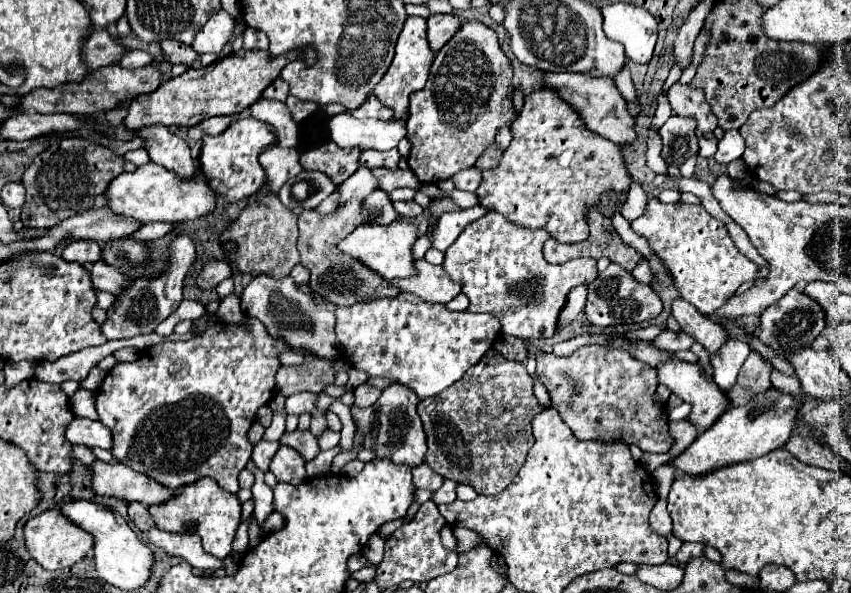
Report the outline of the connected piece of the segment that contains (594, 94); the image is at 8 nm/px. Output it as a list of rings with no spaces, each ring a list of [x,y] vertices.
[[[541,71],[541,81],[543,87],[553,89],[563,101],[567,101],[585,121],[585,125],[589,127],[589,131],[603,135],[605,139],[617,143],[617,145],[625,145],[631,143],[635,139],[635,131],[633,131],[633,117],[627,111],[627,103],[621,97],[621,93],[617,91],[613,79],[605,79],[605,77],[591,77],[591,75],[577,75],[577,73],[549,73],[549,71]]]

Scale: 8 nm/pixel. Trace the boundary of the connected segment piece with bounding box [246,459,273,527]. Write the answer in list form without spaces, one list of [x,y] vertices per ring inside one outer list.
[[[251,459],[246,468],[255,475],[255,485],[251,491],[253,491],[253,499],[255,499],[255,515],[257,515],[259,527],[261,527],[263,521],[267,519],[267,515],[273,511],[273,489],[269,485],[265,485],[263,471],[259,470]]]

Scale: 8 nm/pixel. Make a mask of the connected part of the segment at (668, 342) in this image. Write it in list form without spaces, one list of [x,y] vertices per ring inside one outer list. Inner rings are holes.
[[[665,331],[653,343],[655,343],[655,347],[665,349],[665,351],[685,351],[695,343],[695,339],[691,335],[687,335],[685,331],[679,331],[679,333]]]

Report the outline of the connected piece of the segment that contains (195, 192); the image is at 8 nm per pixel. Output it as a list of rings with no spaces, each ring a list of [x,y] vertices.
[[[151,161],[137,167],[133,173],[119,173],[107,185],[103,195],[107,197],[109,211],[125,219],[135,219],[139,223],[189,221],[189,219],[205,217],[215,209],[215,193],[205,183],[205,177],[201,173],[197,175],[197,179],[191,179],[189,183],[185,183],[185,179],[177,179],[177,175],[173,175],[165,167]]]

